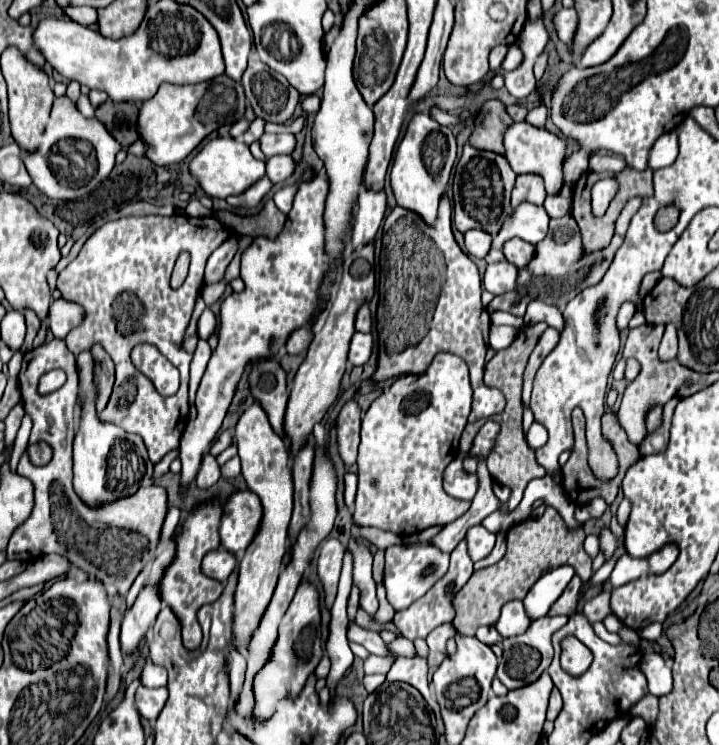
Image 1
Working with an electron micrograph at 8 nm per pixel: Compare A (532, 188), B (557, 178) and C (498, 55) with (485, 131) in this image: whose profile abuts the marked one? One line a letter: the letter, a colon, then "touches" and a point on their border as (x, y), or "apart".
A: apart
B: touches (503, 138)
C: apart

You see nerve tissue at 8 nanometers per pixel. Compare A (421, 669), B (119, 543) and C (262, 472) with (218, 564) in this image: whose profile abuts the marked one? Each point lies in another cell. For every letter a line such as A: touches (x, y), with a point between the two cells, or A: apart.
A: apart
B: apart
C: touches (239, 562)

